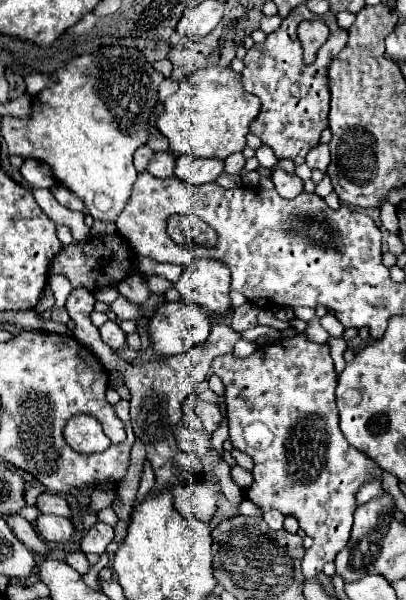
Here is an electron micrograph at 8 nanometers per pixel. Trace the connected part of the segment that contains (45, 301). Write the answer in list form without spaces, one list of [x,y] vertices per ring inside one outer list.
[[[47,282],[47,286],[45,286],[45,290],[41,292],[41,298],[39,298],[39,302],[37,302],[37,306],[33,308],[37,314],[41,314],[41,312],[45,312],[45,310],[49,310],[51,306],[53,306],[53,294],[51,294],[51,286],[49,286],[49,282]]]

